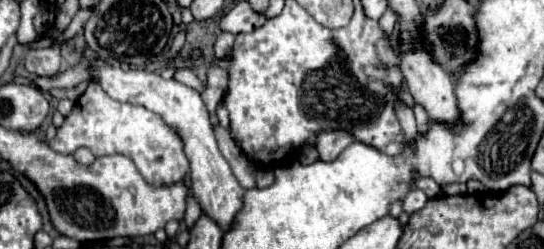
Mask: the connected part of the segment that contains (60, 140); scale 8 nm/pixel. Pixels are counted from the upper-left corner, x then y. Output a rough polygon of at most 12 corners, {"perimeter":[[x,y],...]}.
{"perimeter":[[97,82],[49,146],[123,154],[153,186],[189,172],[181,136],[159,114]]}

